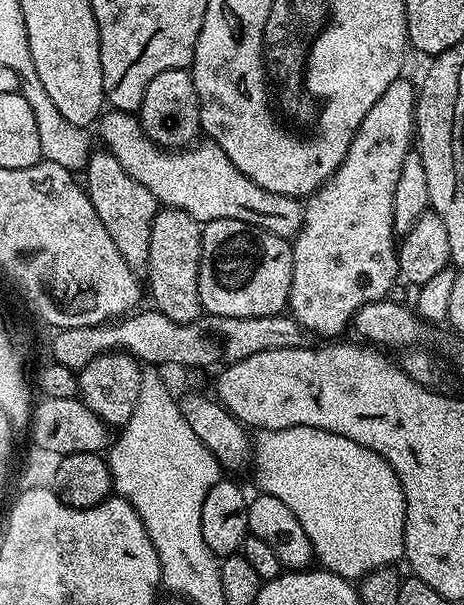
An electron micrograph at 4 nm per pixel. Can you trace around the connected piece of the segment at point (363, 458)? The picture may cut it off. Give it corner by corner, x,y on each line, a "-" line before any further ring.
287,427
286,429
266,429
258,432
252,451
253,460
251,465
254,470
257,468
258,486
256,488
267,495
275,495
275,499
287,503
287,507
291,507
291,511
295,511
295,519
299,519
303,531
307,531
307,539
311,539
314,558
330,573
337,573
346,579
360,579
376,569
396,566
398,564
396,561
400,562
404,558
405,496
403,495
403,487
399,483
393,468
378,453
355,443
351,439
347,439
342,433
332,433
315,427

